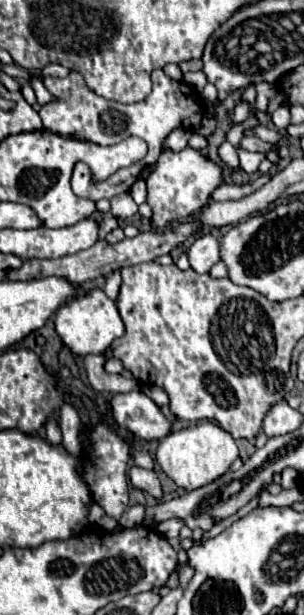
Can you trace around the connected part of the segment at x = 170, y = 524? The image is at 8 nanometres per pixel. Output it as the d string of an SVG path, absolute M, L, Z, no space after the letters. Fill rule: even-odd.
M176 518L166 520L166 522L160 522L160 524L156 526L156 530L158 530L162 536L166 536L166 540L170 540L170 544L172 544L172 548L174 548L176 552L180 550L180 546L178 546L178 532L180 532L182 526L184 526L184 524L182 524L180 520L176 520Z

